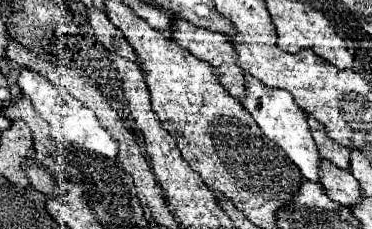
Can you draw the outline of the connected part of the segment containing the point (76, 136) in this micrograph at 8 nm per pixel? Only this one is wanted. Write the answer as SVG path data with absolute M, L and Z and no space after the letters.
M21 69L19 71L17 85L21 87L21 93L25 97L29 97L35 111L49 123L53 135L59 135L59 137L63 137L63 139L67 139L71 143L77 143L79 147L85 147L85 149L95 151L95 153L101 153L105 157L111 157L111 159L117 157L117 143L109 135L109 131L99 123L97 115L93 111L89 111L87 107L83 107L83 103L73 99L63 87L53 85L49 79L41 77L39 73L29 71L29 69Z

